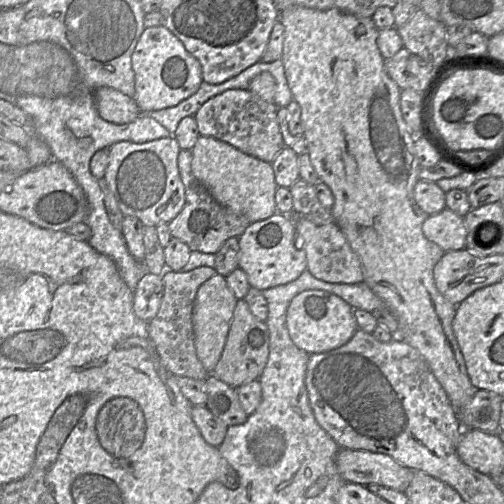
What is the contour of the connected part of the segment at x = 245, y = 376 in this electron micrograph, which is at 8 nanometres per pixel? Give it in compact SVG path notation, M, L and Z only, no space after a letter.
M238 299L221 357L211 373L232 388L238 388L261 376L269 357L270 335L265 322L257 319L243 299Z

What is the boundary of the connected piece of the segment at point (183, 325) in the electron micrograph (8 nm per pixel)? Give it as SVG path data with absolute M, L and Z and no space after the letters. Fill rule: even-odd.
M201 266L188 272L165 270L163 296L157 315L148 323L148 334L166 369L176 376L206 380L210 375L199 360L194 344L193 310L199 287L216 274L212 267Z

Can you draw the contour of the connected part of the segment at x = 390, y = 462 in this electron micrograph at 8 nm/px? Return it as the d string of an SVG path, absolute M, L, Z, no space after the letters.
M341 449L336 466L344 482L364 486L378 484L404 492L413 478L413 470L391 457L368 451Z

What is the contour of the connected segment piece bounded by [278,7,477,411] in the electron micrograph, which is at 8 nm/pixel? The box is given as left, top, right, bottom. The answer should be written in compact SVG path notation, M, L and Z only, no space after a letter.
M290 7L280 11L278 21L284 26L284 43L281 60L283 62L285 76L292 93L292 100L297 102L301 108L301 119L304 130L303 137L306 141L306 149L310 162L322 183L329 187L334 196L334 205L331 209L334 222L338 225L350 247L359 258L364 277L363 283L384 301L387 309L395 316L398 322L397 337L411 345L420 353L435 378L445 390L453 408L458 411L473 397L477 388L472 385L468 377L465 361L453 332L452 324L456 312L456 305L449 302L438 291L435 285L433 270L445 252L438 245L429 241L422 231L422 225L429 215L417 205L414 198L414 187L419 181L419 173L422 169L415 152L416 137L410 132L402 116L400 107L401 89L389 77L385 70L385 59L377 46L379 29L375 26L372 17L359 17L343 12L337 8L318 10L307 7Z

